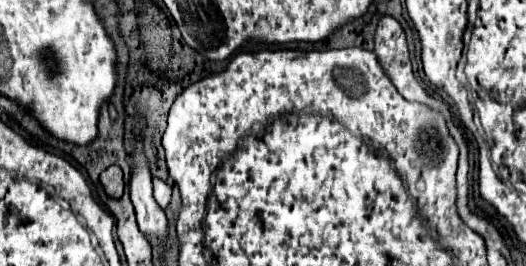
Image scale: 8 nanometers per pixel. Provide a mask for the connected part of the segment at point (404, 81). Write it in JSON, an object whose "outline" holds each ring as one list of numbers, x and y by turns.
{"outline":[[382,16,378,20,378,26,376,26,376,34,374,34,374,54,378,56,378,62,380,66,384,68,386,76,392,78,392,84,396,86,396,90,408,100,408,102,418,102,418,104,424,104,436,112,440,112,442,116,446,116,446,110,448,106,442,102,442,100,436,100,432,98,424,86,414,78,412,74,412,64,410,64,410,54,408,54,408,44,406,44,406,36,404,36,404,30,402,26,392,18,392,16]]}

